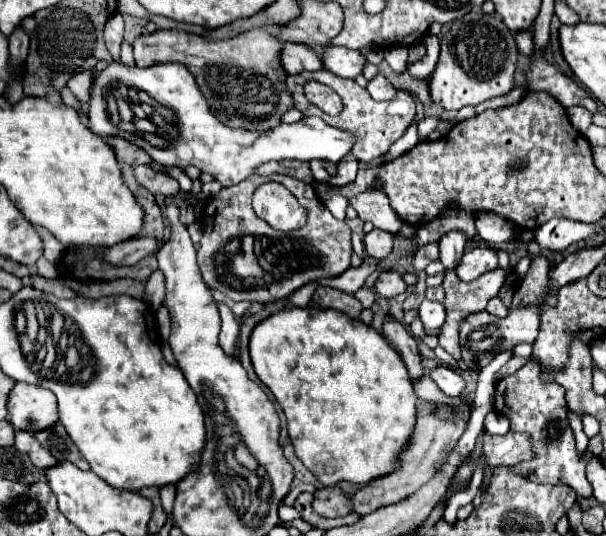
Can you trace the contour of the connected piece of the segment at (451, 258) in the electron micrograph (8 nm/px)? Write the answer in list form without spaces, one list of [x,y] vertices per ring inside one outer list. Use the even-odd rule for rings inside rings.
[[[450,230],[438,240],[440,250],[440,262],[446,266],[446,270],[452,270],[456,262],[460,260],[460,254],[464,254],[468,244],[468,238],[462,230]]]

